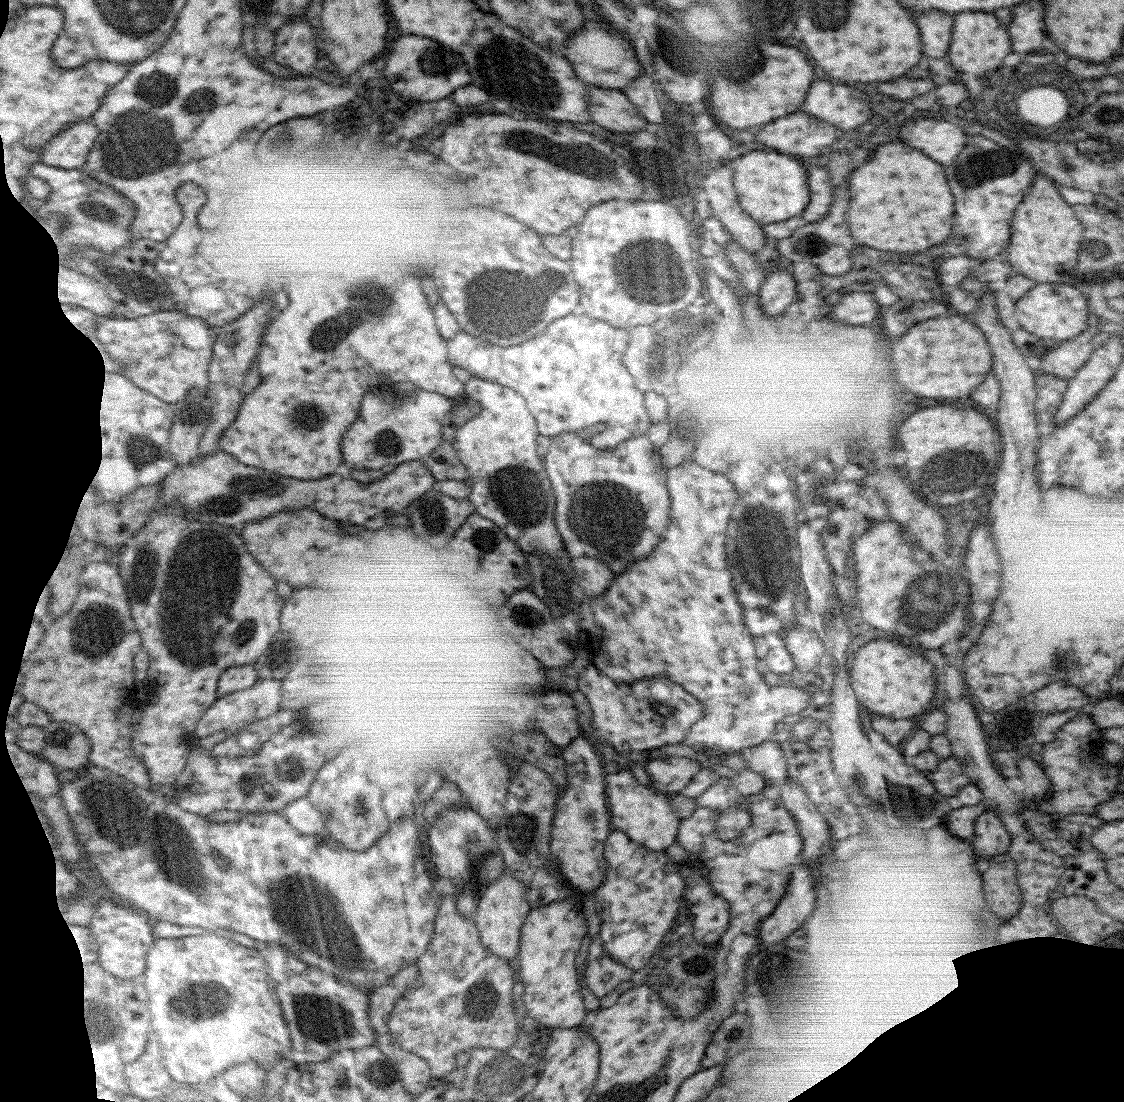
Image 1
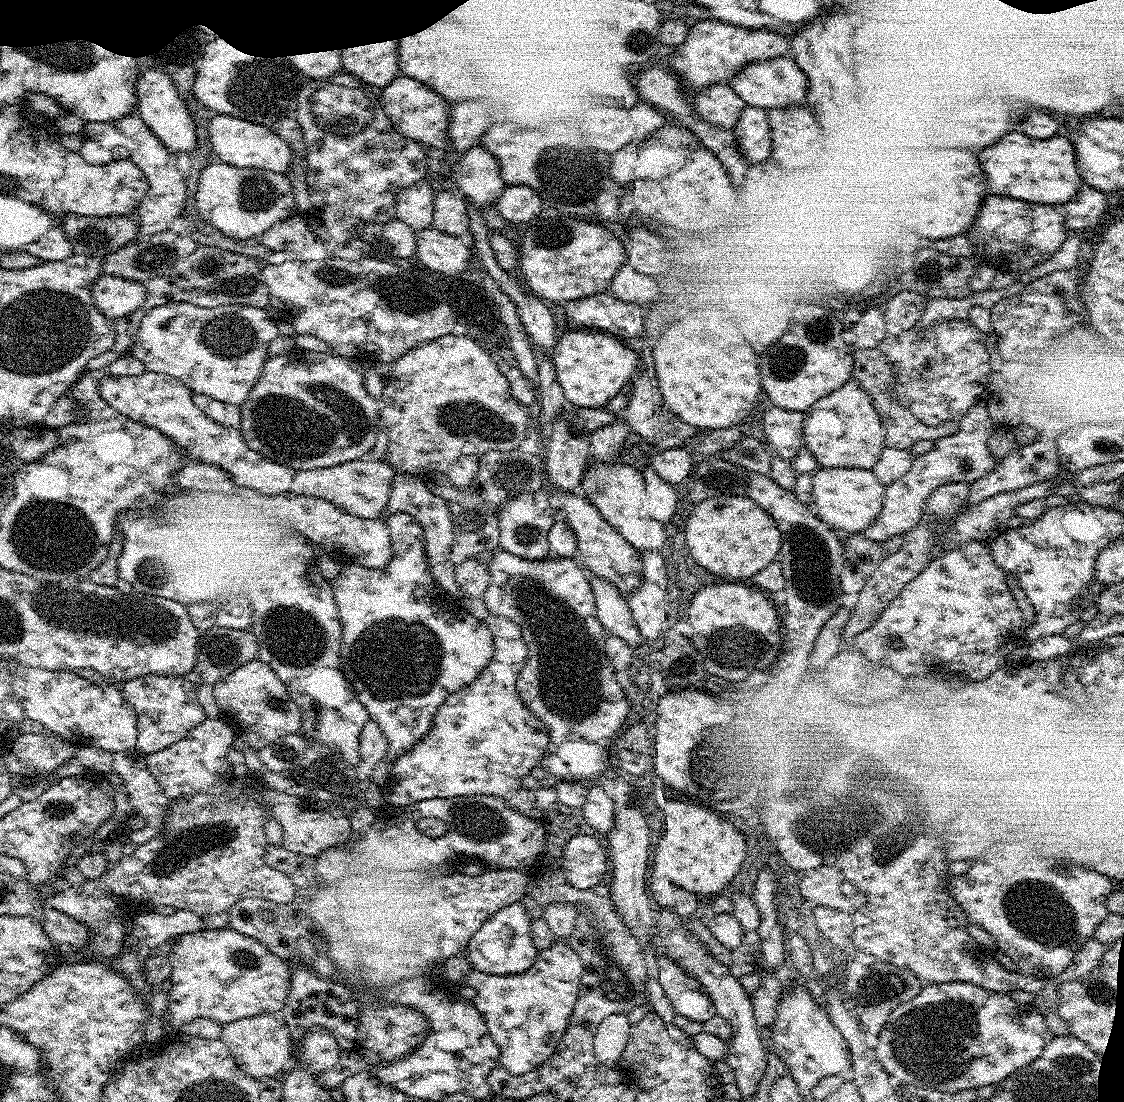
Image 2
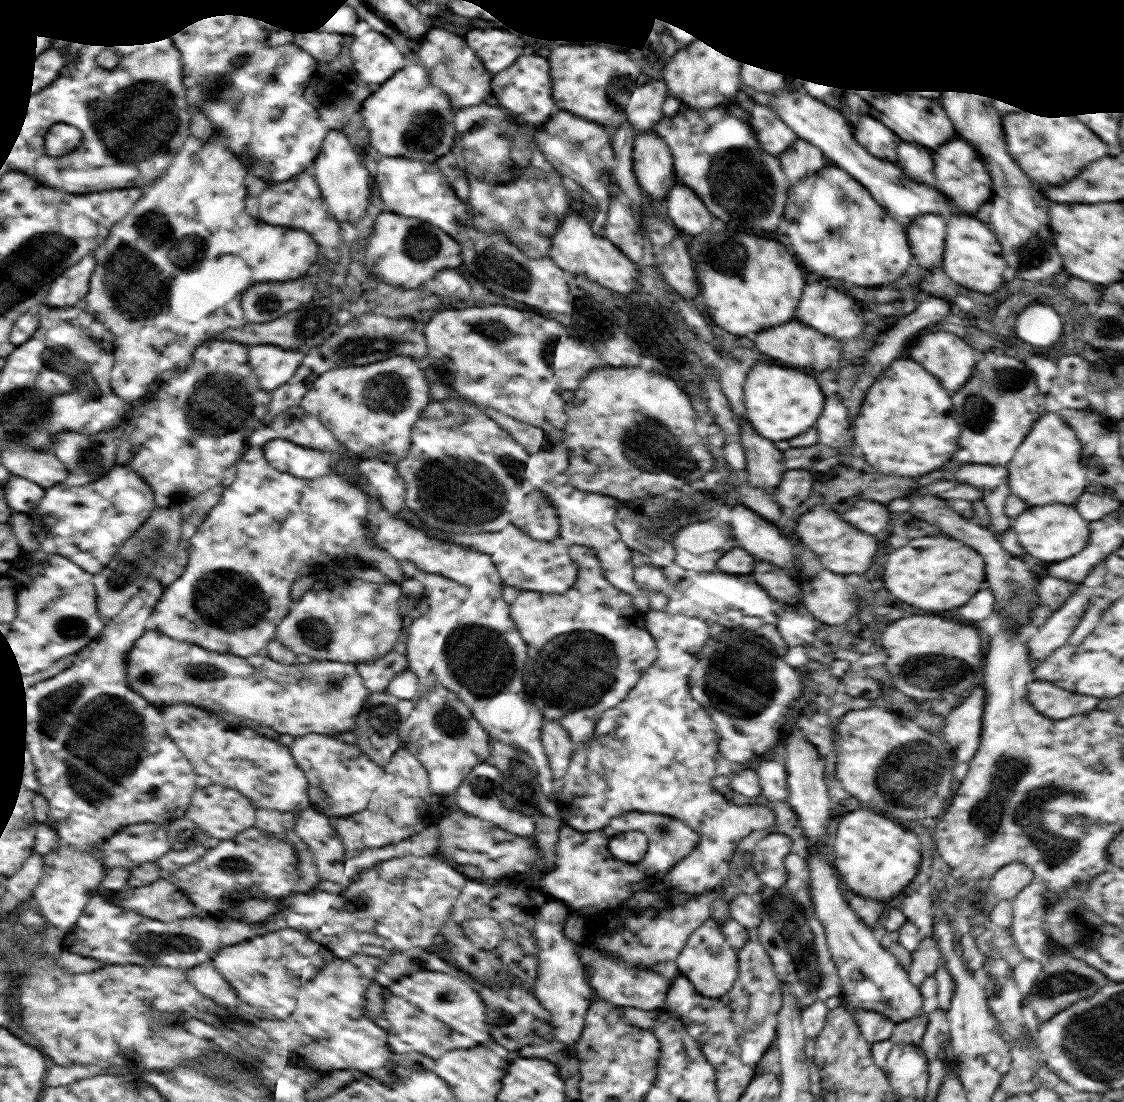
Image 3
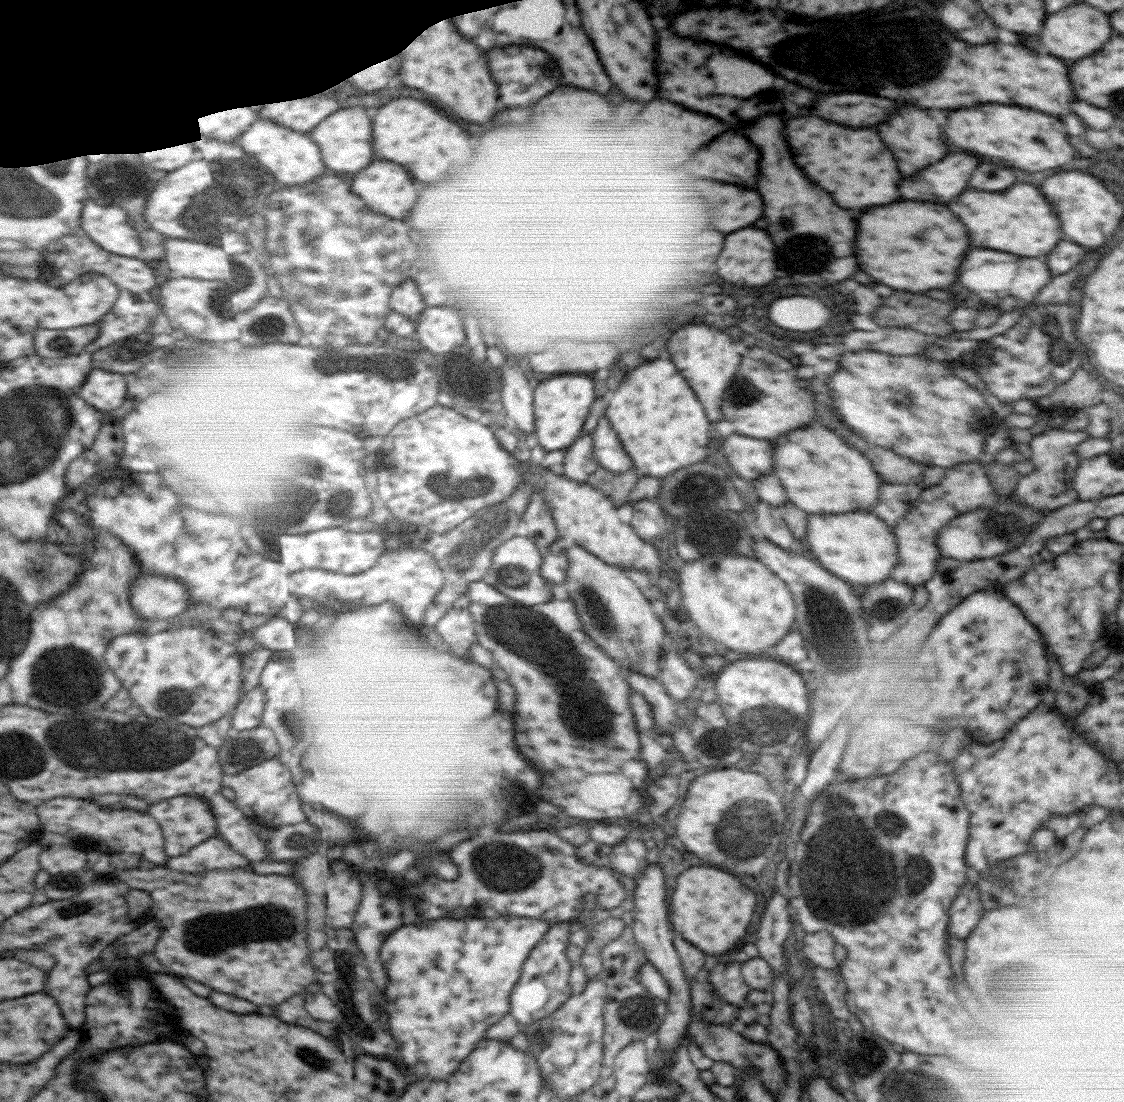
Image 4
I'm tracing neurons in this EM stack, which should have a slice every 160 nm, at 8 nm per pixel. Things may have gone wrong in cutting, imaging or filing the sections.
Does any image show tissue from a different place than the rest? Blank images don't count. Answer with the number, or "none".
none

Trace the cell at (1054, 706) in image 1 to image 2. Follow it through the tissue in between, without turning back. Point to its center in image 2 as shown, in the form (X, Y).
(823, 889)

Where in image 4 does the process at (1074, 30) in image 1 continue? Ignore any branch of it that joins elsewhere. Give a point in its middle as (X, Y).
(909, 244)

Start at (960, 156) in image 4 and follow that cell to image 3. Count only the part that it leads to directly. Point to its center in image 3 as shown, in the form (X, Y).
(1113, 179)

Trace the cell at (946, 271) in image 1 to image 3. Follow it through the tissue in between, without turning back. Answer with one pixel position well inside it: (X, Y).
(991, 479)

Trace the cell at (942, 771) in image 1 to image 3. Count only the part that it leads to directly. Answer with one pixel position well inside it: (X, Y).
(926, 958)

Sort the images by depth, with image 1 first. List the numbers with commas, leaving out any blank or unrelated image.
1, 3, 2, 4

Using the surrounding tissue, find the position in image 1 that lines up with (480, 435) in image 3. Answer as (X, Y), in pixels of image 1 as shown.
(510, 242)

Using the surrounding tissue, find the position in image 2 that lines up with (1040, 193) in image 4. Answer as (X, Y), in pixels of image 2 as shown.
(1077, 143)

